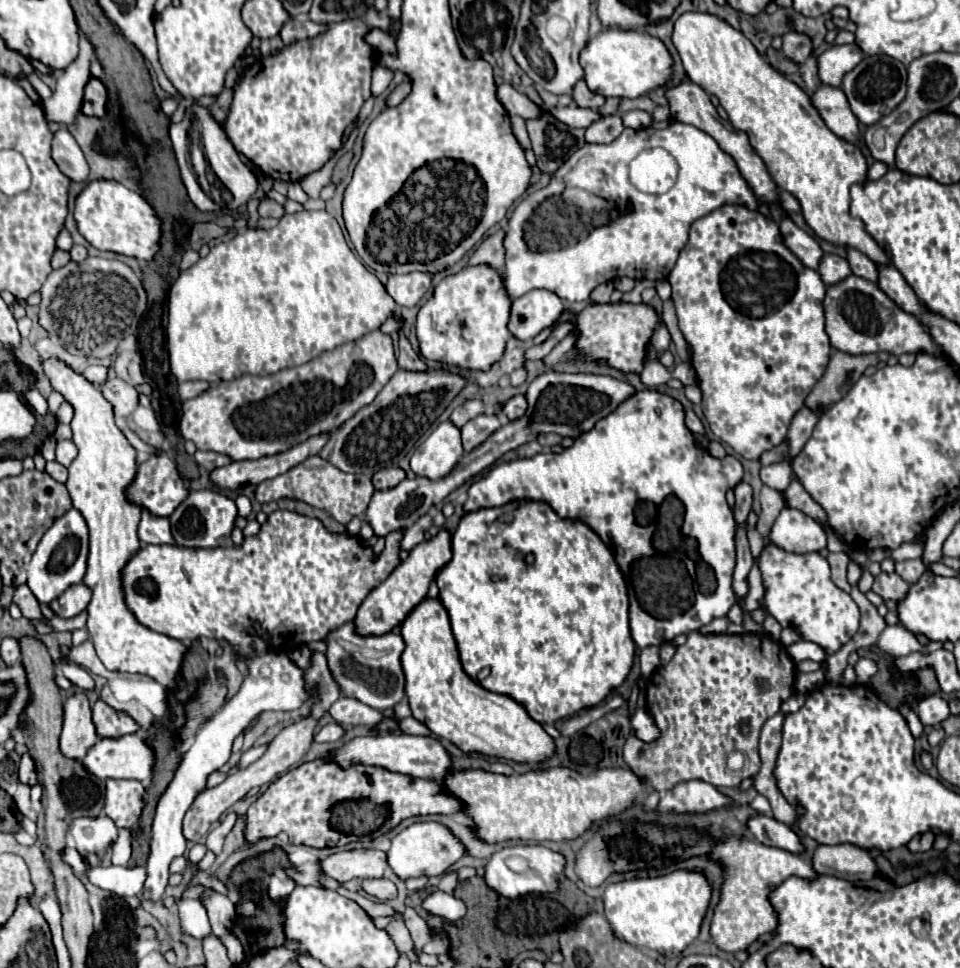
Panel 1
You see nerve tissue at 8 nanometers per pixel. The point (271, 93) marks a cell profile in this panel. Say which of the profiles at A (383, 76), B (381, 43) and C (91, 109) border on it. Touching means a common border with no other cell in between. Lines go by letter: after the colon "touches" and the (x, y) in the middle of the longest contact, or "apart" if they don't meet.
A: touches (370, 78)
B: touches (368, 43)
C: apart

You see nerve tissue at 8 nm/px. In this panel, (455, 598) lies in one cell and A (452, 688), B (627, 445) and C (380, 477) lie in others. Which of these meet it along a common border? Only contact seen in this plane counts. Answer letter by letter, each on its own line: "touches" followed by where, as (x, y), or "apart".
A: touches (477, 679)
B: touches (593, 531)
C: apart

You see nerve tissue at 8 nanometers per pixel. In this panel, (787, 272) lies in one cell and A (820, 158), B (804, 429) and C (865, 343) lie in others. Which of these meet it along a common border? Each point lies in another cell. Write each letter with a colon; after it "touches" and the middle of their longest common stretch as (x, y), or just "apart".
A: apart
B: touches (791, 421)
C: touches (824, 319)

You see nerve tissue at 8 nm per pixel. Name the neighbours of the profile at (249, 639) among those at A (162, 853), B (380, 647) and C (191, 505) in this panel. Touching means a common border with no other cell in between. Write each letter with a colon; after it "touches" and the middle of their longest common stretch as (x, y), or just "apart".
A: touches (268, 651)
B: touches (337, 627)
C: touches (201, 548)

